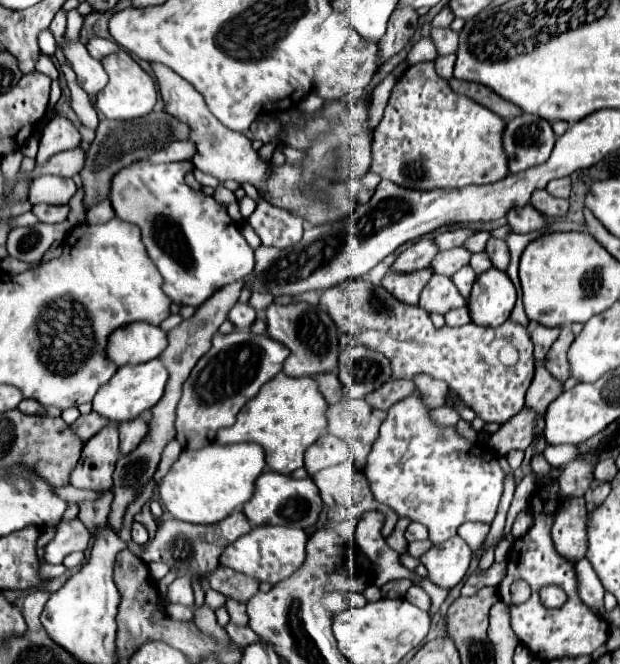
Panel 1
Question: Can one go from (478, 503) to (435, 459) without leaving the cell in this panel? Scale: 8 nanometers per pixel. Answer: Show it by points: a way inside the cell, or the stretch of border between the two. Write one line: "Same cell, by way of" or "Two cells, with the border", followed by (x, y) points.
Same cell, by way of (471, 498), (466, 491), (442, 470)

